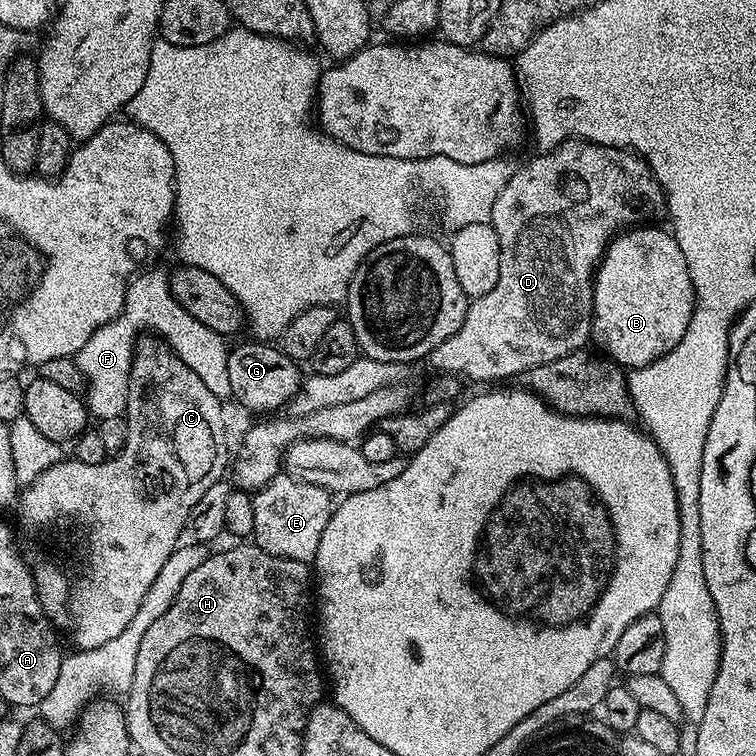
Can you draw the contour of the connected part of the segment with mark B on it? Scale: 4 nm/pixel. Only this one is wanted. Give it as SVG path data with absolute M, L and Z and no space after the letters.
M629 227L608 243L604 257L596 267L596 279L592 282L591 339L594 344L596 340L595 347L603 355L625 370L646 366L674 350L674 346L682 342L686 326L690 326L696 305L690 270L686 270L686 258L682 258L682 250L678 250L678 242L671 231L640 227Z

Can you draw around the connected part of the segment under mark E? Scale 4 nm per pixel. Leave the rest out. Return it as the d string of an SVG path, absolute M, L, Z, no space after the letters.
M277 474L266 487L253 495L252 501L254 543L266 550L266 554L311 565L318 554L318 542L322 542L322 530L326 530L326 522L330 522L332 517L333 493L296 476Z

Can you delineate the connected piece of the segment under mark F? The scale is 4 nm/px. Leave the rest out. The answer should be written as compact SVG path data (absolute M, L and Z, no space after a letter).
M149 267L149 272L141 271L128 285L128 292L124 295L124 310L118 313L110 322L106 322L86 341L86 346L78 350L74 357L80 375L86 381L86 403L88 411L97 421L115 416L123 417L128 407L128 383L130 382L130 366L132 365L132 349L136 347L138 337L142 330L160 330L156 328L176 328L176 344L174 351L178 359L186 362L202 382L206 382L207 388L217 396L221 402L227 401L232 395L230 390L230 370L228 369L228 354L230 351L225 337L219 336L210 326L202 326L194 314L186 314L182 306L174 298L174 294L168 285L169 273L160 268Z

